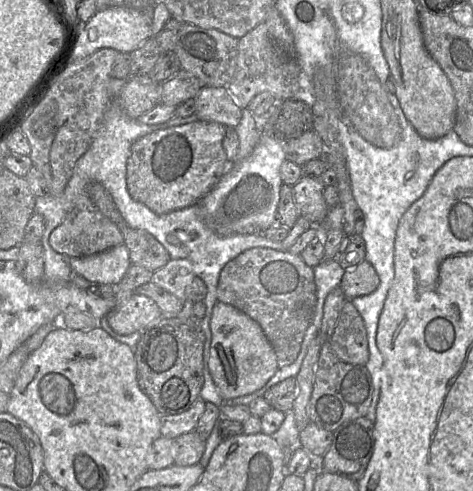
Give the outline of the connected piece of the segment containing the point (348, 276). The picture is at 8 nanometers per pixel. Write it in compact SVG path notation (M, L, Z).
M367 260L356 267L345 270L340 288L345 299L366 296L374 292L380 284L379 276L373 265Z

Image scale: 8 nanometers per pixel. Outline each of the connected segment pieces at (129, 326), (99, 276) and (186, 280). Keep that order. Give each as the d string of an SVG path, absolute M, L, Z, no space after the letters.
M134 293L125 305L112 310L107 317L111 328L121 335L142 333L164 318L154 300L137 293Z
M121 244L101 253L85 257L71 257L70 268L93 284L118 286L132 265L130 251Z
M171 259L164 267L153 272L151 282L184 301L187 300L186 287L195 277L191 261Z

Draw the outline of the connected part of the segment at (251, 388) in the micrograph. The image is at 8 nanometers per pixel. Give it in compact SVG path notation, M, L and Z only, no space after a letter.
M223 302L214 305L209 372L223 399L250 394L262 388L279 369L275 351L258 322Z

